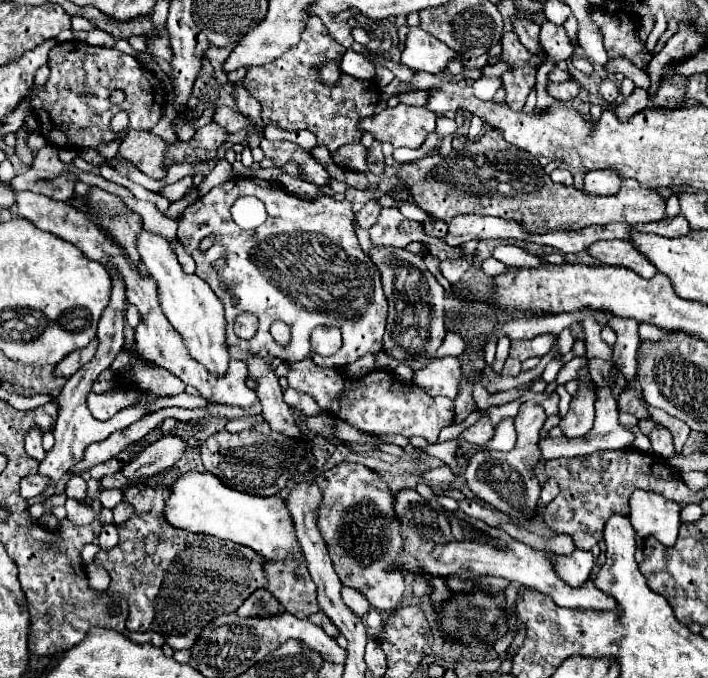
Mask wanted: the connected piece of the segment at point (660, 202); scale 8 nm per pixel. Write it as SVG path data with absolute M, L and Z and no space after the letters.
M490 130L476 142L466 142L466 148L460 152L450 152L448 156L432 154L408 164L402 164L398 170L402 180L410 186L412 196L416 204L432 214L436 220L450 222L454 216L460 214L478 214L478 216L500 216L500 218L514 218L520 220L528 230L532 232L552 232L552 230L582 230L586 226L594 224L610 224L610 222L626 222L626 224L638 224L638 222L656 222L664 220L666 216L666 200L658 194L656 188L646 188L640 182L628 178L622 182L622 188L614 196L592 196L576 190L574 186L564 186L552 182L552 178L540 168L540 162L508 144L500 130Z

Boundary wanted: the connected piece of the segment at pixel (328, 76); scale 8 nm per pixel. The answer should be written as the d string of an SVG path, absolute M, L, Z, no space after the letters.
M326 60L324 64L320 64L318 68L318 78L322 84L326 86L336 86L342 78L342 70L340 70L340 64L334 62L334 60Z

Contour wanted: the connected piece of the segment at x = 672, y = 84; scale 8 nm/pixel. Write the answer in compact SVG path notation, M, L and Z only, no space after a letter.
M664 74L660 88L654 98L650 98L650 106L678 106L684 102L684 92L686 92L688 78L678 76L678 74Z

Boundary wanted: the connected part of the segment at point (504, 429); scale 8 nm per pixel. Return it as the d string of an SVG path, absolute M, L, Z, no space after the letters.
M512 418L502 420L494 430L494 438L482 448L486 448L486 450L504 450L504 452L512 450L512 446L516 444L516 430L514 430L512 422L514 422Z

